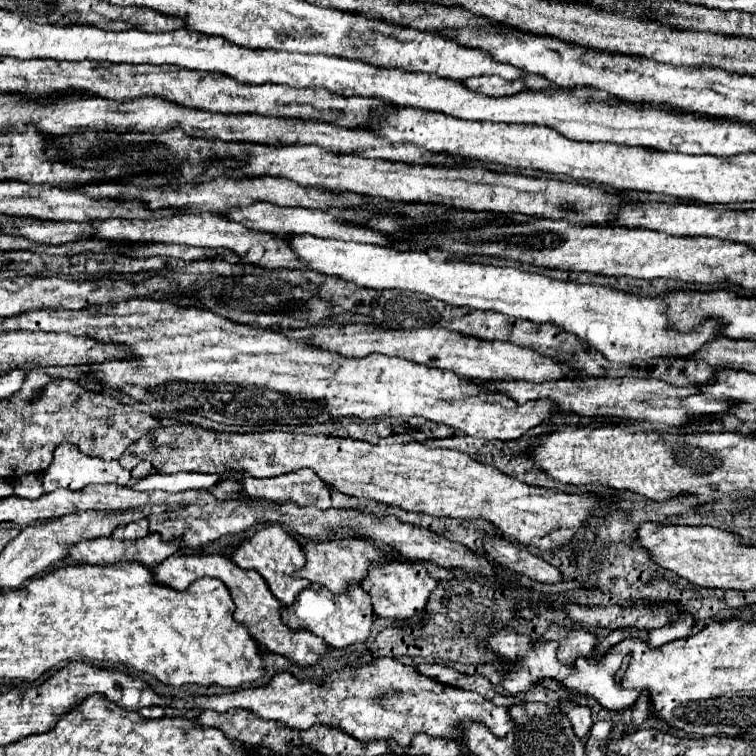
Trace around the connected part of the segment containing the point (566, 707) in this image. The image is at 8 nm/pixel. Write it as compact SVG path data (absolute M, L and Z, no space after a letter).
M562 703L562 711L568 715L568 719L572 721L572 727L574 727L574 733L584 739L588 733L590 733L590 727L592 727L592 717L590 717L590 707L580 707L576 703Z

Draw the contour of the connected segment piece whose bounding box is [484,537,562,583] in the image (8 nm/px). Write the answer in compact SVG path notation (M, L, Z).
M488 537L490 541L484 541L486 553L504 569L510 569L514 573L528 575L530 579L536 579L540 583L560 583L562 573L546 563L542 557L528 553L524 547L512 541L496 541L496 537Z

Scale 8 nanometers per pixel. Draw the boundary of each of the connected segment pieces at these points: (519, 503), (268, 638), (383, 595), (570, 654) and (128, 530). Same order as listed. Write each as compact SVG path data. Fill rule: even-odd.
M168 425L156 431L146 433L136 443L132 443L122 457L118 459L124 469L134 469L140 461L150 461L158 473L180 473L180 471L196 471L196 473L226 473L226 471L246 471L250 477L278 477L284 473L292 473L298 469L312 469L324 483L332 489L346 493L358 499L374 499L384 505L398 505L404 511L420 511L434 517L458 517L458 519L478 519L484 517L492 521L504 535L524 543L534 545L540 551L548 551L560 545L566 545L574 531L578 531L588 513L594 507L606 507L610 499L598 499L596 495L568 495L552 489L532 487L514 477L504 475L496 467L482 465L472 459L468 453L428 447L424 443L412 439L392 439L380 443L366 443L356 439L340 439L332 435L302 435L302 433L282 433L282 431L264 431L264 433L218 433L210 429L202 429L196 425Z
M170 555L168 559L164 559L156 567L152 567L152 581L154 583L158 583L158 585L162 583L162 585L178 589L178 591L186 589L190 583L194 583L200 577L220 579L228 587L232 601L236 605L234 619L238 623L246 625L250 635L254 639L258 639L258 643L262 647L266 647L270 653L284 655L284 657L292 659L294 663L298 663L300 667L312 665L312 663L316 663L316 657L322 657L328 653L330 647L322 639L318 639L314 633L302 631L302 629L290 629L288 625L282 623L282 619L280 619L282 603L270 593L262 575L254 569L240 569L230 559L226 559L222 555Z
M390 561L390 563L374 563L366 575L366 581L360 581L360 587L370 595L374 613L378 617L390 619L408 619L424 609L428 595L436 587L436 581L426 573L422 563L408 563L408 561Z
M556 623L544 633L544 641L558 641L558 659L572 665L576 657L590 657L596 647L596 635L586 629L566 629Z
M140 519L136 523L130 523L130 525L124 525L124 527L118 527L112 537L116 539L140 539L148 535L148 519Z

